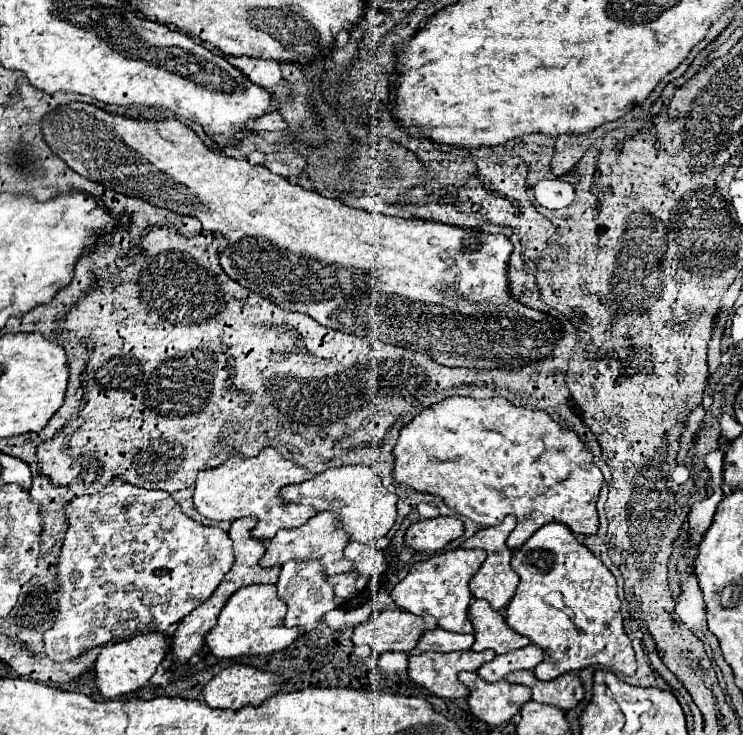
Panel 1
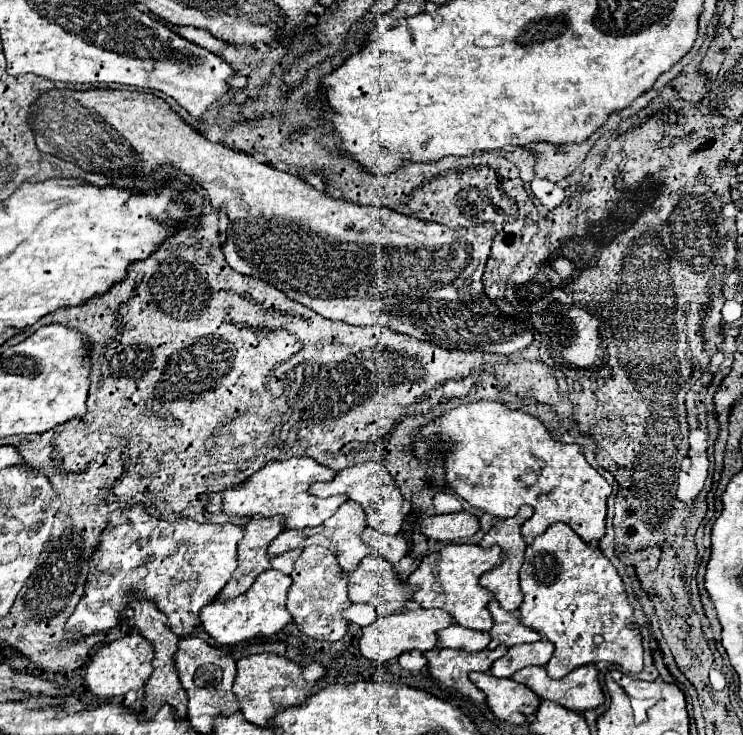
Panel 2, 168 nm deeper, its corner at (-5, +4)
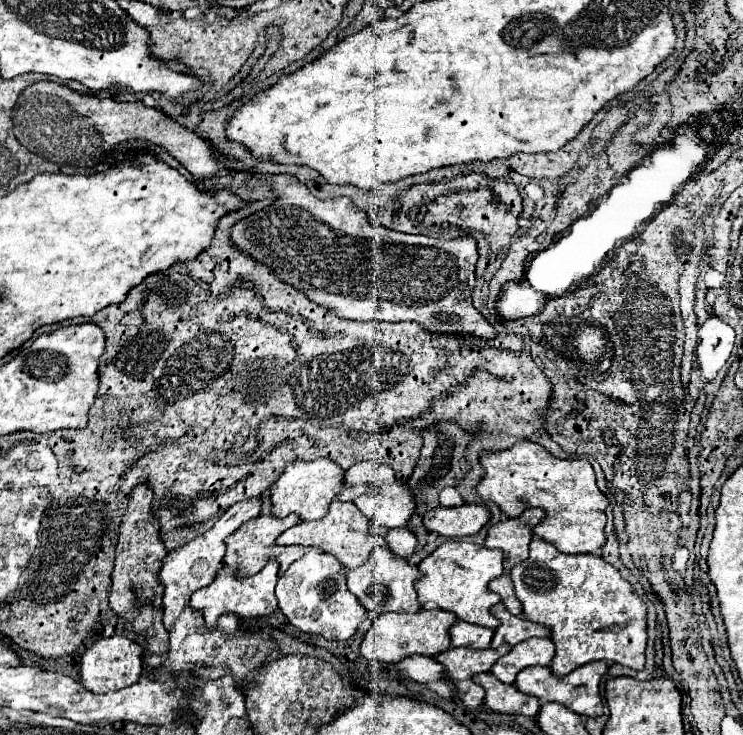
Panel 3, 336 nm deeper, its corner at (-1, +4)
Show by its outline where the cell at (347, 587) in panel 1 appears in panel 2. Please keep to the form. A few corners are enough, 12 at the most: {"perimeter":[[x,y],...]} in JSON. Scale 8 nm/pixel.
{"perimeter":[[368,554],[348,572],[350,602],[380,616],[412,600],[392,564]]}

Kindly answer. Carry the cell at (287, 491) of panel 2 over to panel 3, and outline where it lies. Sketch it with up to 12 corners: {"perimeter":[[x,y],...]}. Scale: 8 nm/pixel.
{"perimeter":[[296,460],[272,484],[276,516],[318,520],[342,492],[336,462]]}

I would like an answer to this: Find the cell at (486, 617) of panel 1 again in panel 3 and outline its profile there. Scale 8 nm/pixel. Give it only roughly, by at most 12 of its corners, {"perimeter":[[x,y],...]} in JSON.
{"perimeter":[[500,602],[492,614],[500,626],[492,648],[550,636],[550,628],[514,616]]}

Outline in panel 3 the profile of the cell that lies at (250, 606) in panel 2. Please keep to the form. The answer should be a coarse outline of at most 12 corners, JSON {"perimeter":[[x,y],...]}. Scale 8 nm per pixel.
{"perimeter":[[278,562],[258,574],[232,574],[222,566],[210,586],[190,596],[208,628],[224,612],[244,620],[268,616]]}

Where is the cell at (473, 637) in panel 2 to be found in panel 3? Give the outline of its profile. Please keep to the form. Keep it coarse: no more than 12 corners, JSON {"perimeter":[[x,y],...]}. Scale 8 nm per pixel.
{"perimeter":[[458,620],[450,630],[452,646],[488,648],[492,628]]}

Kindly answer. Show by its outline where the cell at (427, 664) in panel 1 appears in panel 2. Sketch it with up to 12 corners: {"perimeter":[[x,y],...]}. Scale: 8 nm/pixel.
{"perimeter":[[432,648],[424,652],[430,674],[474,702],[484,702],[468,674],[488,672],[506,654]]}

